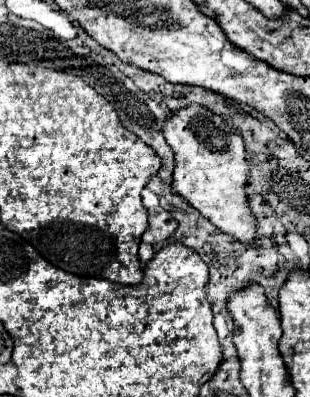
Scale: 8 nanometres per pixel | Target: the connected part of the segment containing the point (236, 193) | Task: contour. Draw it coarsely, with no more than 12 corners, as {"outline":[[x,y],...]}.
{"outline":[[199,104],[173,112],[173,190],[259,244],[243,138]]}

